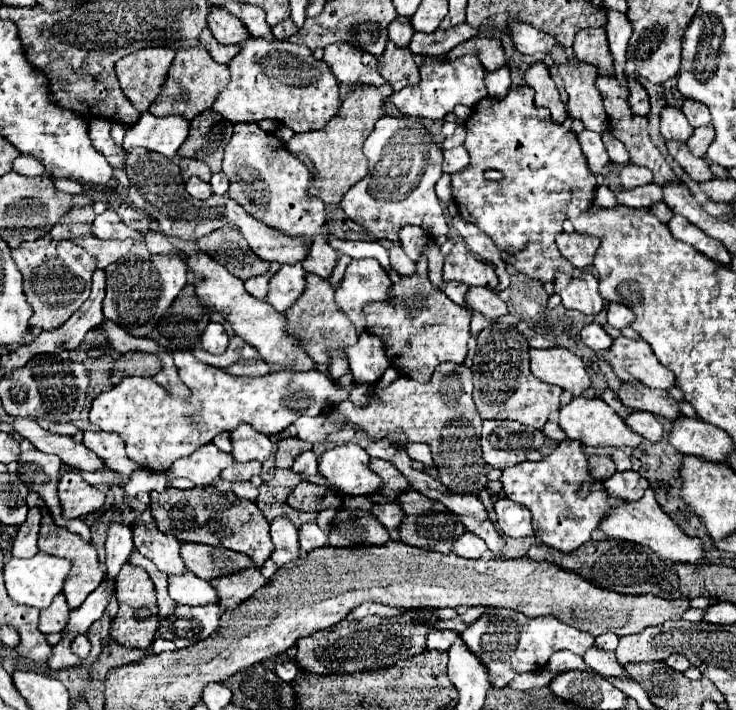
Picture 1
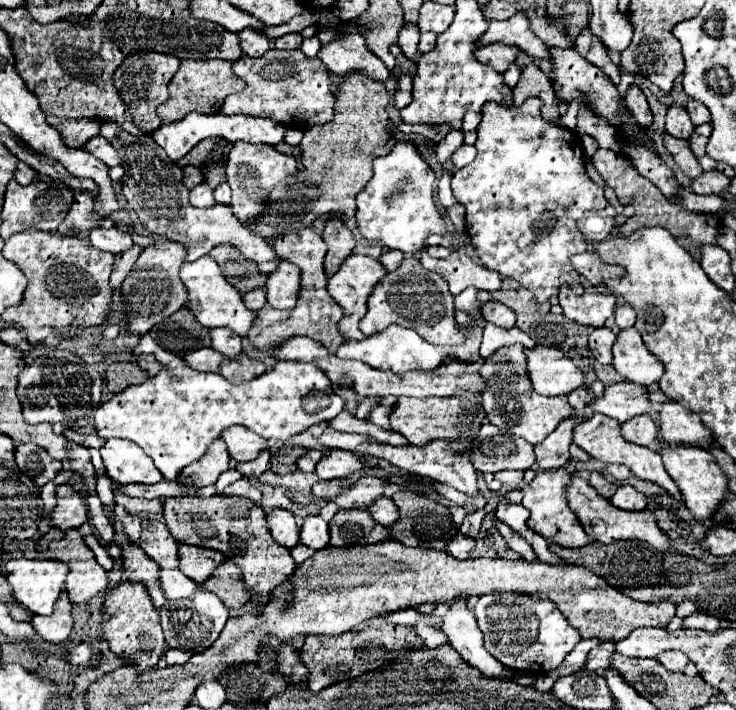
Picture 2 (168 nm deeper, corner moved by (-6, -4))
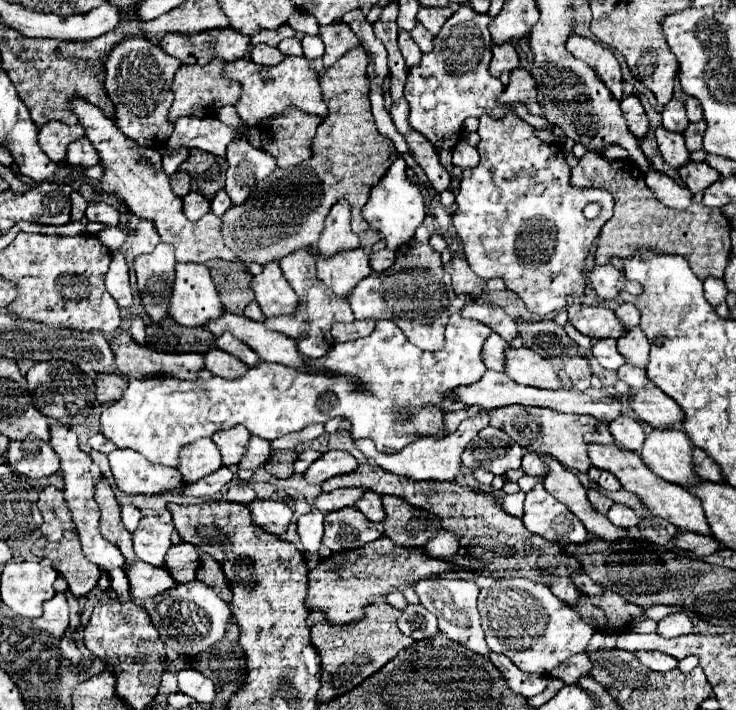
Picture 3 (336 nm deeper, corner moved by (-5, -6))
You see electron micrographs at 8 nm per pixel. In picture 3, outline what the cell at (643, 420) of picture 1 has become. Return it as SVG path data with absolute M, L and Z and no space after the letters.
M617 416L617 420L609 422L609 432L615 436L615 442L631 452L639 452L645 440L643 424L629 418L629 416Z

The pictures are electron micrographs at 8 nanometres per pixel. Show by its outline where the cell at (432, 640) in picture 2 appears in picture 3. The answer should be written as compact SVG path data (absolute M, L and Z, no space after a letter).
M417 604L417 606L407 606L407 608L401 612L401 616L399 616L399 620L397 620L397 626L399 626L399 630L401 630L403 634L411 636L413 640L431 638L431 636L435 636L435 634L439 632L435 616L433 616L427 608L423 608L421 604Z

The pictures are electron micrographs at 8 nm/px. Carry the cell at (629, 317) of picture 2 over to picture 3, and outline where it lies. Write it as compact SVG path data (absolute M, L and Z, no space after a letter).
M621 302L619 308L615 310L615 316L627 326L627 328L633 328L635 324L639 324L639 310L629 304L629 302Z

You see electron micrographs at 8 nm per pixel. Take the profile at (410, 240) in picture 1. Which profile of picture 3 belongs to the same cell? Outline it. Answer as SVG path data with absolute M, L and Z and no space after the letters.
M459 256L451 258L451 276L453 276L455 294L481 294L481 292L493 292L505 288L503 280L499 278L483 280L477 274L473 274L467 260Z

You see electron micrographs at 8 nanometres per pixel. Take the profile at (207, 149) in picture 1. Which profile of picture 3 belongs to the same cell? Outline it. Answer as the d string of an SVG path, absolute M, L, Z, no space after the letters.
M189 150L189 158L179 166L179 170L189 172L191 190L201 192L207 200L211 200L221 188L225 188L225 158L211 156L199 150Z

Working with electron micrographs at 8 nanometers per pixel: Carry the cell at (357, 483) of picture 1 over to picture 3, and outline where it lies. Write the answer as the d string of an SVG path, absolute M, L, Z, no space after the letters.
M331 450L331 452L325 452L321 458L317 458L303 476L309 484L323 484L325 480L329 480L333 476L353 472L357 466L359 466L359 462L349 452Z

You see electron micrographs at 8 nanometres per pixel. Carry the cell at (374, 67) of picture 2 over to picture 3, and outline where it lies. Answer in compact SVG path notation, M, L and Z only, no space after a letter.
M333 22L329 26L321 26L319 36L325 42L325 54L323 54L325 66L331 66L347 50L361 44L359 38L353 34L353 30L345 22Z

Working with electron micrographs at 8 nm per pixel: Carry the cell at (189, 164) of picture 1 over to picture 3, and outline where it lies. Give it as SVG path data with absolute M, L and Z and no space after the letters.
M175 172L171 176L171 188L179 198L183 198L191 190L191 178L187 176L187 172Z

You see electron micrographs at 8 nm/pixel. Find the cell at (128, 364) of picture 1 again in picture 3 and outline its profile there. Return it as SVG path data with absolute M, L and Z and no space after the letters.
M97 374L95 376L95 394L99 404L117 402L127 388L127 378L119 374Z

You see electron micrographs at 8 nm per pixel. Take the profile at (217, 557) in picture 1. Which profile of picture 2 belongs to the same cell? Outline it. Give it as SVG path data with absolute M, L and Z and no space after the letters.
M180 544L180 570L198 584L202 584L224 562L226 556L222 552Z

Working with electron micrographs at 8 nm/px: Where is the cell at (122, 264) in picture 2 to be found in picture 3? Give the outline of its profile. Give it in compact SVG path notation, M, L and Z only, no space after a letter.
M141 220L139 226L135 228L133 238L131 238L131 252L133 252L133 256L149 254L157 244L159 244L159 234L157 234L153 222Z

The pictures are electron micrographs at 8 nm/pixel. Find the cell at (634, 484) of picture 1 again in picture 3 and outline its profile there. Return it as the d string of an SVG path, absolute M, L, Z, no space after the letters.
M613 504L609 514L607 514L607 518L619 528L633 528L633 526L637 526L635 512L631 508L627 508L627 506L621 506L621 504Z

